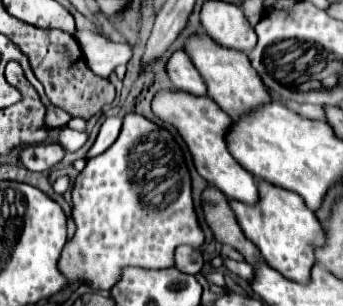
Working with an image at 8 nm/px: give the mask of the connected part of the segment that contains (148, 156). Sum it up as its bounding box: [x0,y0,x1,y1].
[59,112,205,290]

